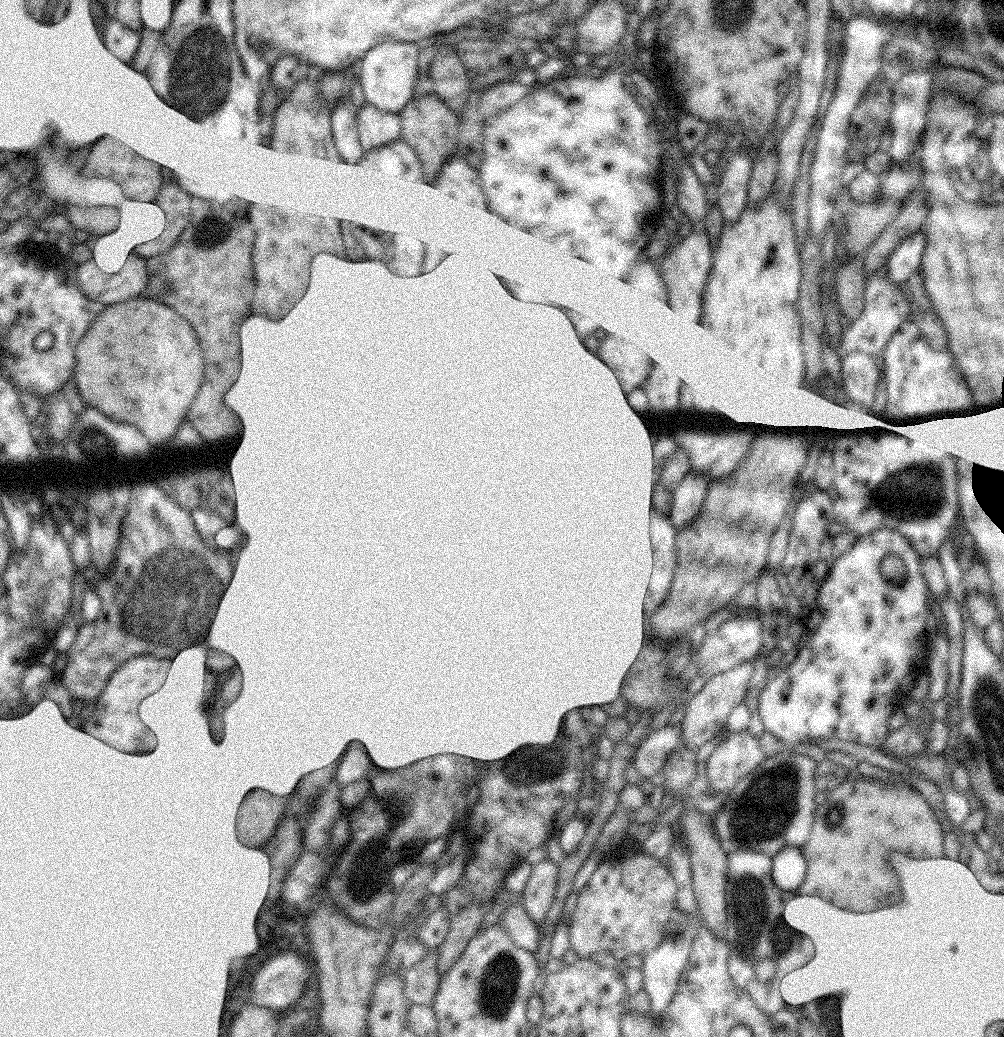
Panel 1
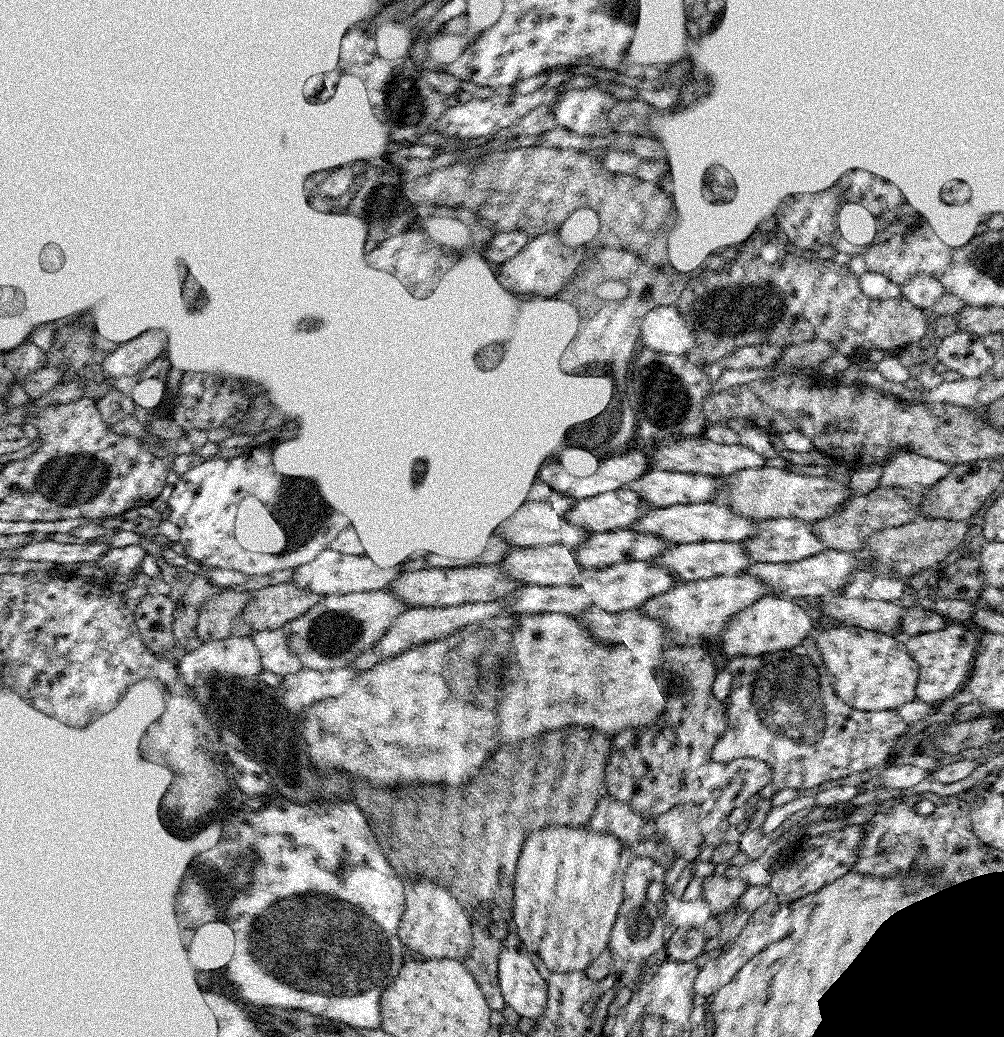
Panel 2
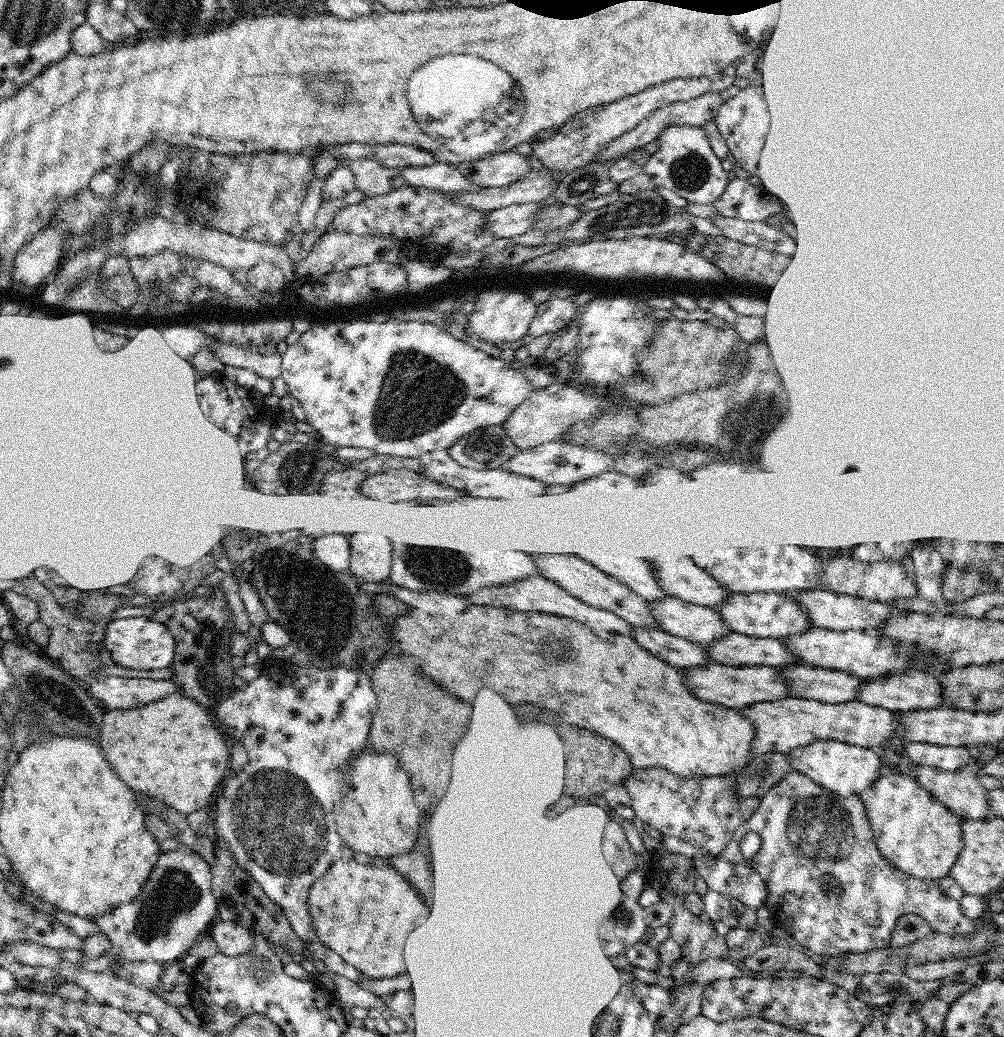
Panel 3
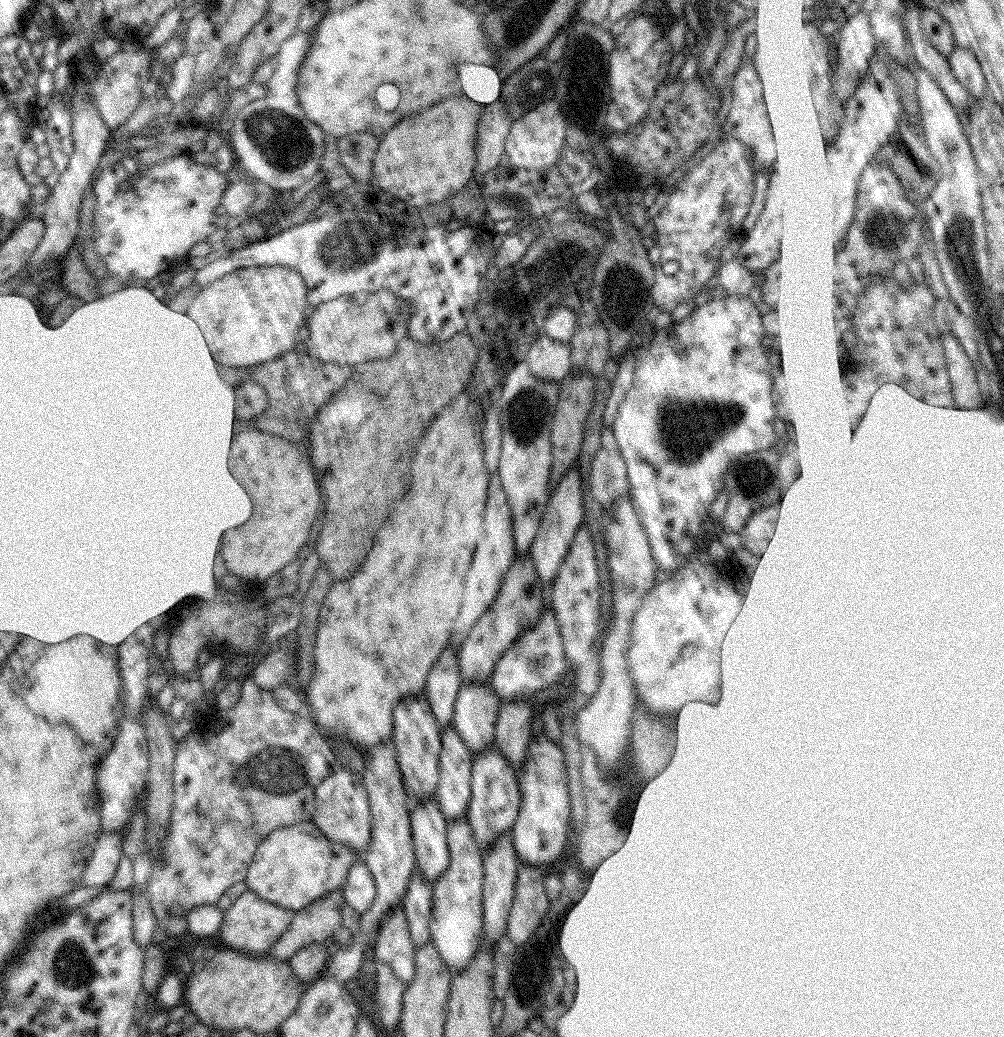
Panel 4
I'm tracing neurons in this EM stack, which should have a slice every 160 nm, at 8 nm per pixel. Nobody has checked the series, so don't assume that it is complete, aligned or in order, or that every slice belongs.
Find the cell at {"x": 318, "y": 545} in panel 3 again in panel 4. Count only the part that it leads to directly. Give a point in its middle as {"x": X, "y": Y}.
{"x": 560, "y": 324}

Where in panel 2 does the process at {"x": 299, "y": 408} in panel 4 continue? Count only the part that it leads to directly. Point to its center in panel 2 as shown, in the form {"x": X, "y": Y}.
{"x": 483, "y": 965}

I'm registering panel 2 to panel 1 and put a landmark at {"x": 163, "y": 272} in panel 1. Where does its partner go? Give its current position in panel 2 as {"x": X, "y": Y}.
{"x": 487, "y": 922}

